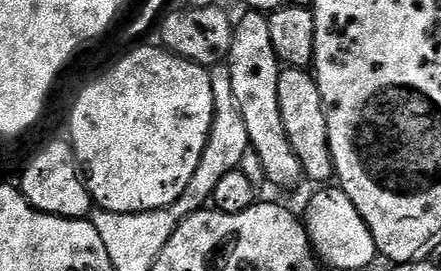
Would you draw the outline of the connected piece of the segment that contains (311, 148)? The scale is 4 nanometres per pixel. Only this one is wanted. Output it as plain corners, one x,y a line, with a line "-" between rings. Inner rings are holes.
285,67
279,77
279,109
283,117
283,129
291,141
291,149
295,157
299,157
302,176
306,180
328,184
334,178
331,145
327,133
327,117
323,97
319,93
316,78
308,70
299,67

